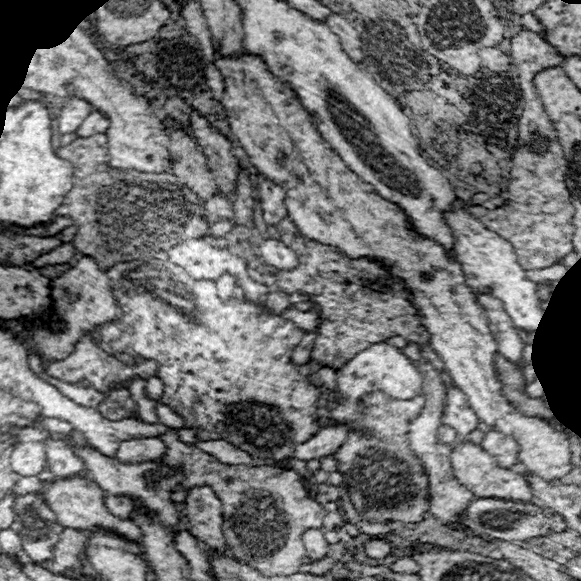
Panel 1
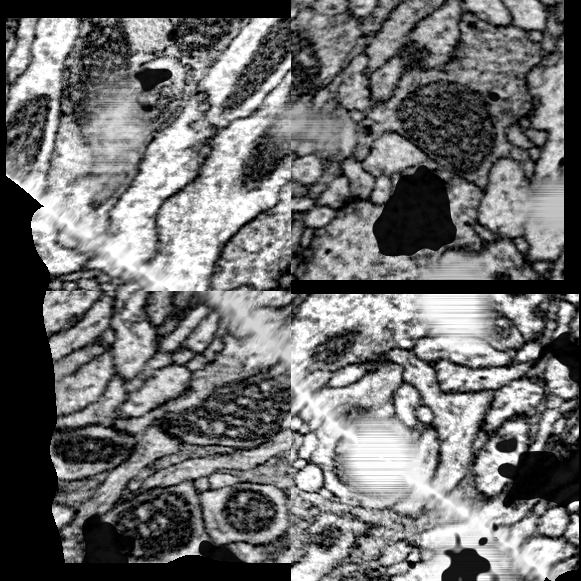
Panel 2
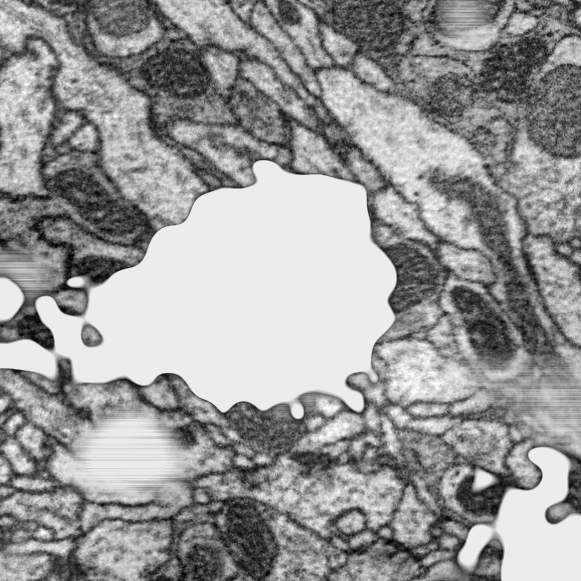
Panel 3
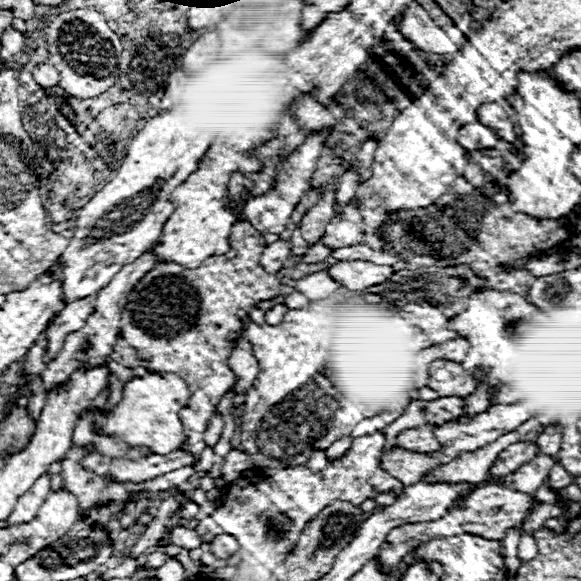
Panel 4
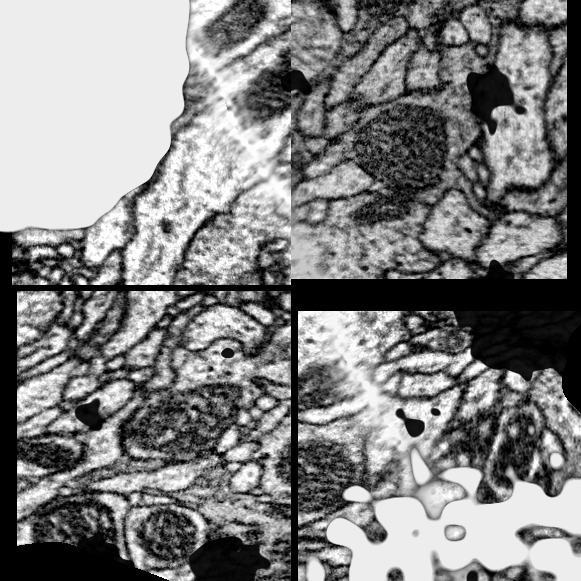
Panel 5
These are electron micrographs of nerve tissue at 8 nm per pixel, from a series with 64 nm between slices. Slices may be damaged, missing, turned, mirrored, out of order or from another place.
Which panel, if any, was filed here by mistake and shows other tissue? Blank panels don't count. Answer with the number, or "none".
none

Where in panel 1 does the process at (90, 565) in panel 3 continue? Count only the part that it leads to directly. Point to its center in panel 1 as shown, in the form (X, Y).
(66, 554)

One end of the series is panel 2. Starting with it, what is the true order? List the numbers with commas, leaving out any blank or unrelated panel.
2, 5, 1, 4, 3

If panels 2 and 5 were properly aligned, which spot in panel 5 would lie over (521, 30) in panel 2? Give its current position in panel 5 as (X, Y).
(469, 45)

